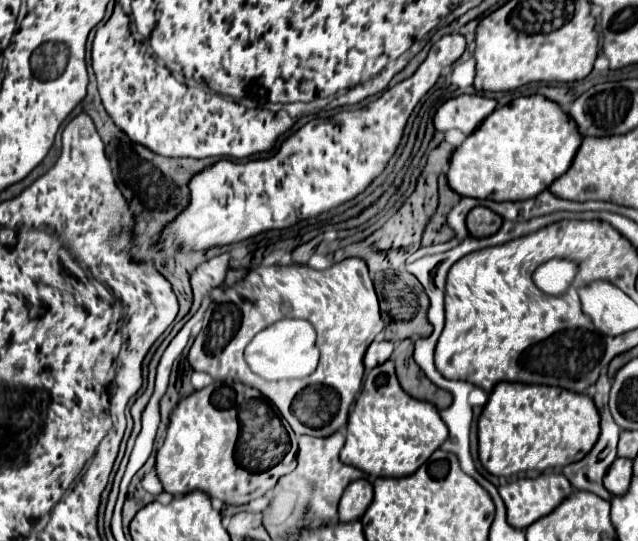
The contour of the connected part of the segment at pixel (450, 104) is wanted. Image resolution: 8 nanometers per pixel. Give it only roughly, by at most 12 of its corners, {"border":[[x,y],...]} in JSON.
{"border":[[458,96],[444,102],[434,126],[472,134],[496,100]]}

